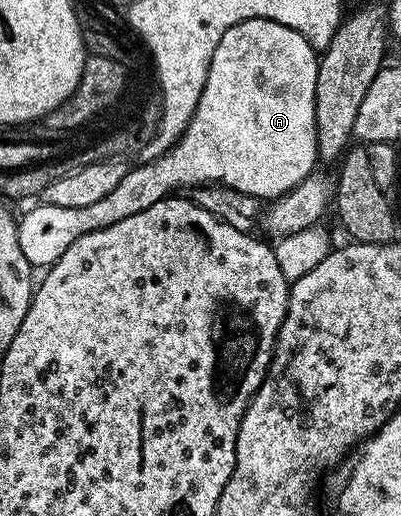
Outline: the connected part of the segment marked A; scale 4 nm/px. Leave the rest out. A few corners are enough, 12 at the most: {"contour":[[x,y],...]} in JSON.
{"contour":[[240,21],[178,142],[93,205],[39,202],[20,253],[84,233],[181,187],[273,201],[319,162],[319,52]]}

